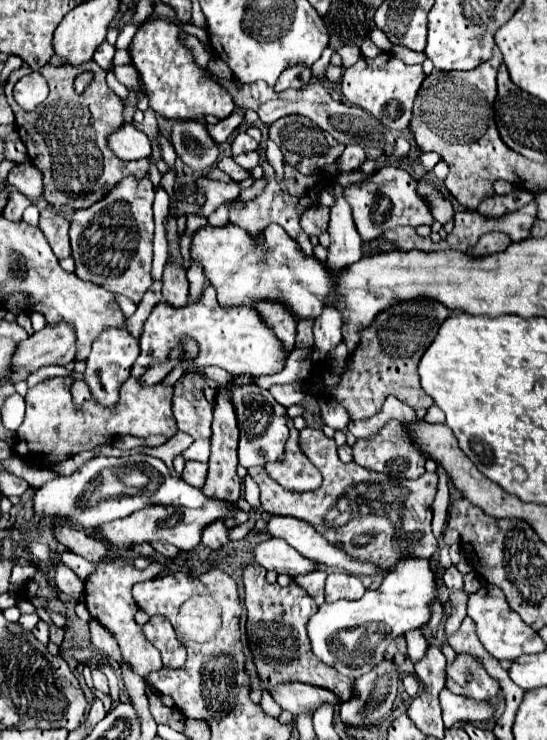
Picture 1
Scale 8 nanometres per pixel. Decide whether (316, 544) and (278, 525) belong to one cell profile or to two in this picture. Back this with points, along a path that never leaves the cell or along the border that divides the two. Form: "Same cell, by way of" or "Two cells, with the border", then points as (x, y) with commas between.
Same cell, by way of (297, 533)

